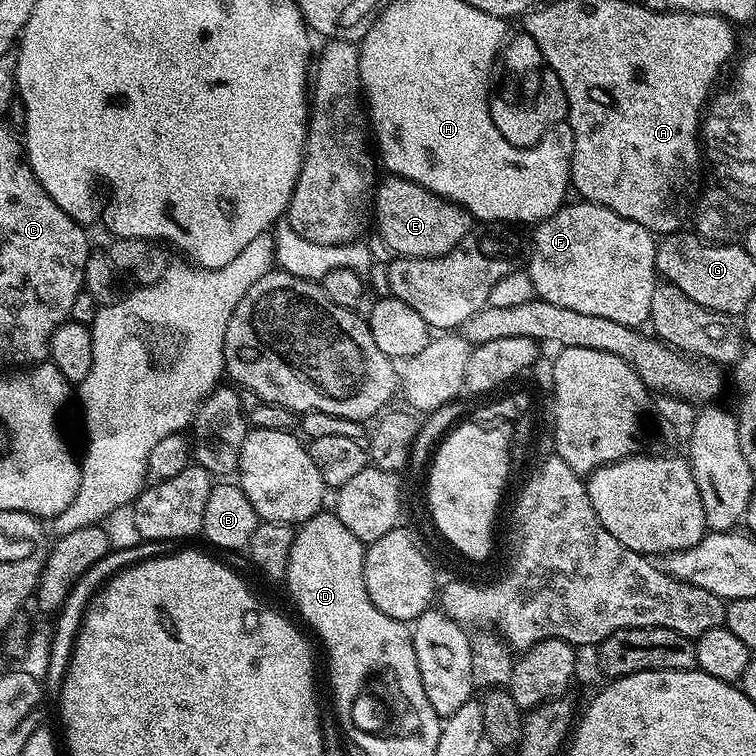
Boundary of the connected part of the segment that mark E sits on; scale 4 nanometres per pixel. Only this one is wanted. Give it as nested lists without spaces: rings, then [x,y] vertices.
[[[388,176],[381,185],[377,185],[372,203],[376,208],[376,224],[383,242],[396,253],[395,255],[408,257],[438,257],[448,253],[459,244],[460,239],[469,235],[472,219],[463,208],[452,204],[433,192],[426,190],[417,183],[402,179],[400,176]]]

